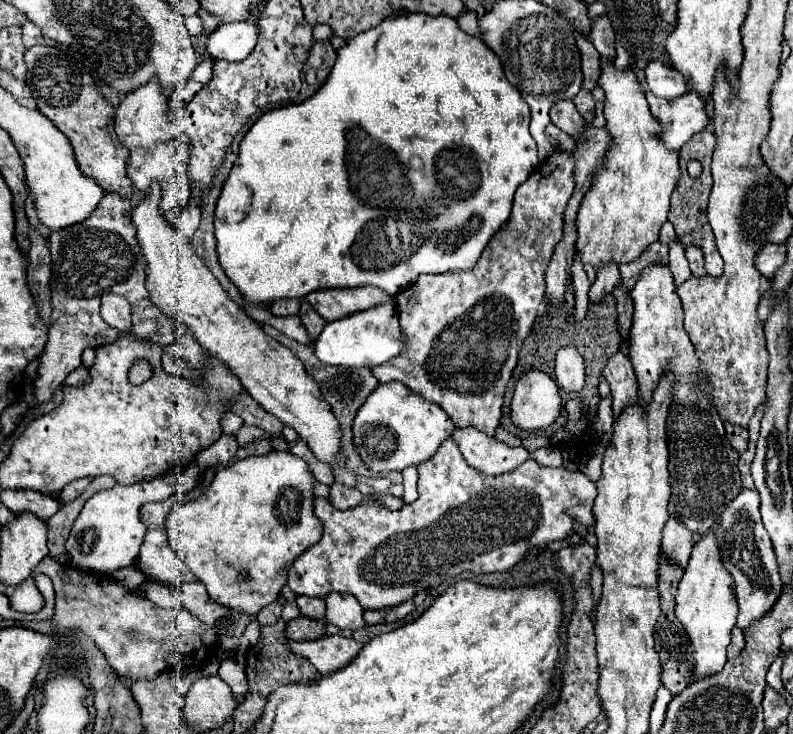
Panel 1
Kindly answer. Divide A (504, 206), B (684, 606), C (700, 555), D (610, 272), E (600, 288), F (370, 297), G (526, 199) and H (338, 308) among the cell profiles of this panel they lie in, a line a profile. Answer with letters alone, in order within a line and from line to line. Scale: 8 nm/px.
A
B C
D E
F H
G

